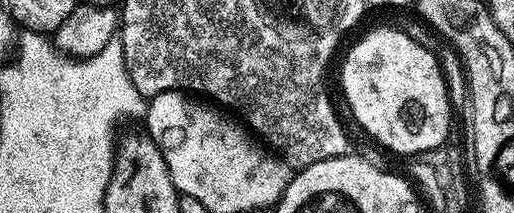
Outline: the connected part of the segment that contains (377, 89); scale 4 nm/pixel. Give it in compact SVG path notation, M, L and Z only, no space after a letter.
M374 28L371 32L366 32L350 49L346 52L346 61L342 64L342 92L346 95L346 104L350 107L350 112L354 115L354 120L371 136L374 140L379 140L386 148L391 148L394 152L403 152L404 155L413 157L422 151L432 151L441 149L446 140L446 135L450 132L450 96L446 93L446 80L442 77L442 68L438 65L438 60L421 44L418 40L413 40L406 32L401 32L398 28Z

